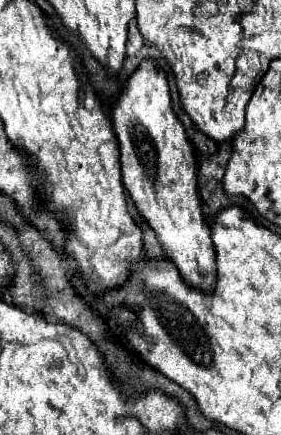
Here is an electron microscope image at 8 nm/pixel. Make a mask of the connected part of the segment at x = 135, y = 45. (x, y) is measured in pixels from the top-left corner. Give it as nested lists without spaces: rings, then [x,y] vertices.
[[[135,19],[131,21],[131,27],[129,27],[131,31],[129,31],[129,39],[127,39],[127,55],[135,55],[137,51],[141,51],[141,47],[143,47],[143,37],[141,37],[141,33],[139,33],[139,29],[137,29],[137,23],[135,23]]]

